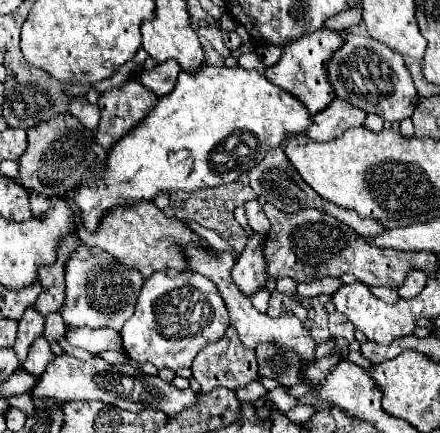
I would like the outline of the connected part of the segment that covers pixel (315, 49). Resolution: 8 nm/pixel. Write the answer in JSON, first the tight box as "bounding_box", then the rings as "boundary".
{"bounding_box":[264,27,346,115],"boundary":[[[324,27],[320,31],[314,31],[310,35],[300,37],[296,41],[290,41],[288,45],[284,45],[280,61],[270,65],[264,75],[274,85],[282,87],[284,91],[290,91],[300,101],[304,101],[310,115],[316,115],[318,111],[328,107],[328,103],[334,99],[332,83],[328,83],[328,59],[336,53],[336,49],[340,49],[340,43],[342,43],[344,35],[346,35],[346,29],[334,31],[334,29]]]}

